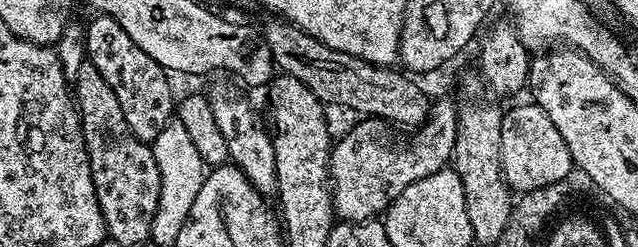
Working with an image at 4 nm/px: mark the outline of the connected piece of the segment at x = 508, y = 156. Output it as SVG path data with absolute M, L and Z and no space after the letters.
M534 103L528 105L515 105L503 114L501 123L501 167L503 168L503 179L508 189L516 194L541 190L547 185L566 182L566 177L573 173L573 162L569 153L569 147L565 145L565 139L561 139L561 131L553 127L553 119L545 115L545 111Z

